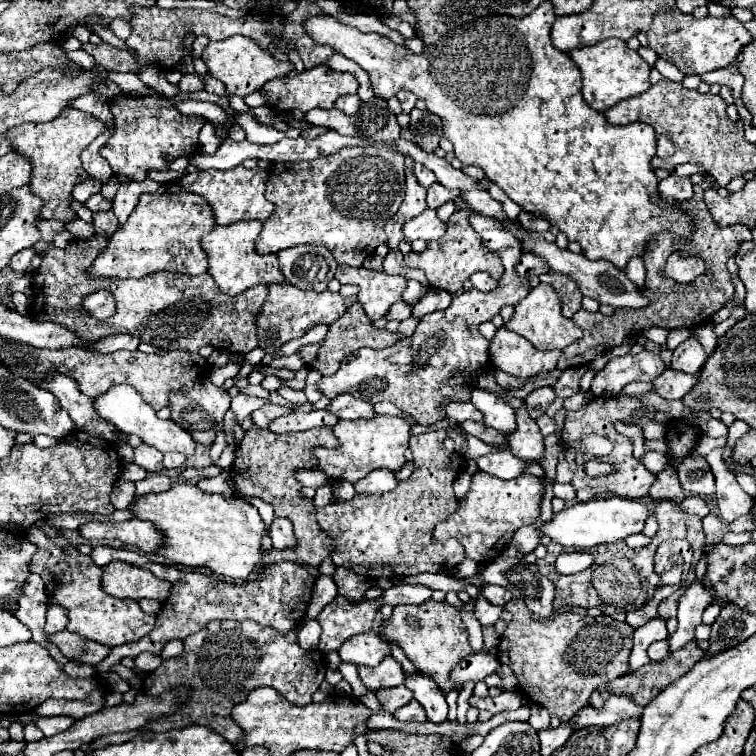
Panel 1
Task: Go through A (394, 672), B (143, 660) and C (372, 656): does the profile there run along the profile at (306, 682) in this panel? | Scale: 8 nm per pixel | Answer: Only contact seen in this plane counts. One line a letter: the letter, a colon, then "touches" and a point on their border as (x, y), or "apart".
A: apart
B: touches (155, 668)
C: apart

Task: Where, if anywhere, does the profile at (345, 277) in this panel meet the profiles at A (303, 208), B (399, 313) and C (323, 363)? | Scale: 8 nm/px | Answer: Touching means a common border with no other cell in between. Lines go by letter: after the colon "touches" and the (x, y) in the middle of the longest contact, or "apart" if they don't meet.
A: touches (349, 265)
B: touches (391, 306)
C: touches (363, 310)

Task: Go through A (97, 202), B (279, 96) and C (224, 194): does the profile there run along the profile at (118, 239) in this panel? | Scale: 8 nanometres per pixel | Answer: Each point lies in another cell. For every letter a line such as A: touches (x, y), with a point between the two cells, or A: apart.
A: apart
B: apart
C: touches (201, 197)

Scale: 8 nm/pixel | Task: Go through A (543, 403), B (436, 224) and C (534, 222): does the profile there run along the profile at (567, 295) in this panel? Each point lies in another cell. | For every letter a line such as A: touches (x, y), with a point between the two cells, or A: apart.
A: apart
B: apart
C: apart

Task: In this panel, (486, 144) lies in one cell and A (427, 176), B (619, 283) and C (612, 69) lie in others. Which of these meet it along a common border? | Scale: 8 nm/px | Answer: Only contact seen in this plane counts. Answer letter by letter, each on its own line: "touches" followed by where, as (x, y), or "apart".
A: apart
B: touches (605, 261)
C: touches (580, 85)

